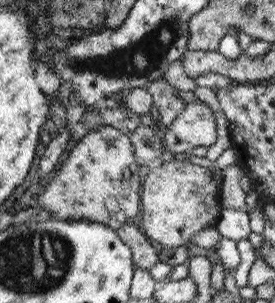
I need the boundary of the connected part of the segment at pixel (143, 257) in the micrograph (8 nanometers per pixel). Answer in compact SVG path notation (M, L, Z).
M133 223L121 225L117 231L117 237L131 249L131 259L135 263L135 269L151 269L159 263L155 249L149 245L147 235L143 235Z

